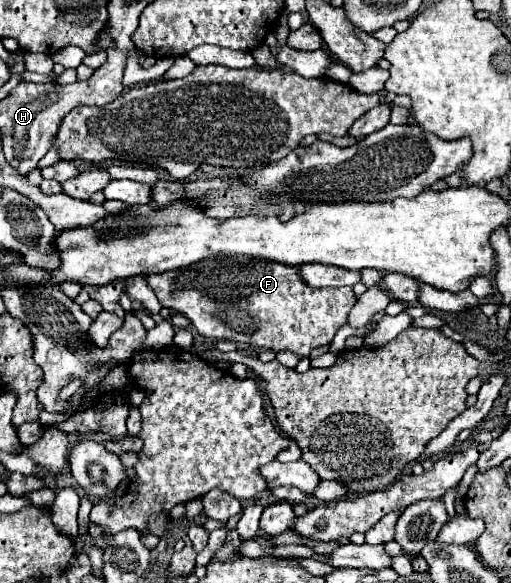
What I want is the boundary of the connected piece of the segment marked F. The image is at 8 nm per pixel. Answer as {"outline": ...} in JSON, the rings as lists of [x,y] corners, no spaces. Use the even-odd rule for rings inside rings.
{"outline":[[[241,254],[205,258],[185,268],[177,268],[163,274],[151,274],[147,280],[159,302],[165,308],[185,314],[201,336],[253,344],[273,352],[291,350],[297,356],[309,356],[313,348],[331,344],[337,330],[347,322],[349,310],[357,302],[351,286],[311,288],[303,282],[303,278],[299,278],[299,266],[283,266],[279,262]]]}

